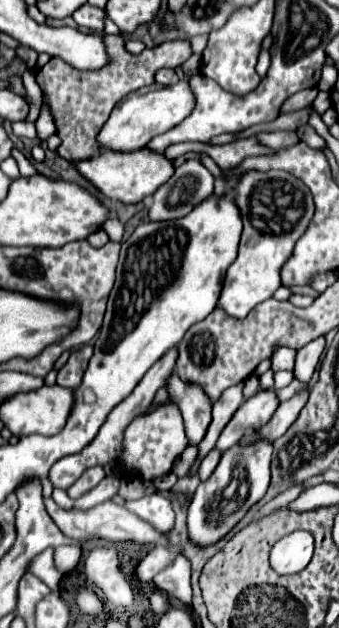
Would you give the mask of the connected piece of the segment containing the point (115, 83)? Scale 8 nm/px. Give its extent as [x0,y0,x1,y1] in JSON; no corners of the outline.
[36,35,192,161]

